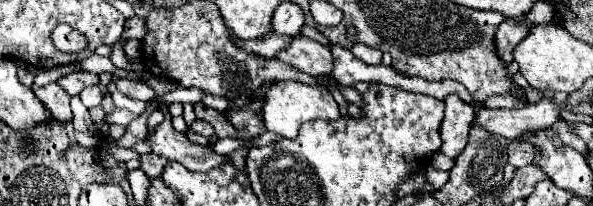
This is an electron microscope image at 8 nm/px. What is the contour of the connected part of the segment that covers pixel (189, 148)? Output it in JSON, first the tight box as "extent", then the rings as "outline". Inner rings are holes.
{"extent":[145,106,247,172],"outline":[[[161,106],[161,110],[165,112],[165,120],[147,132],[145,142],[151,146],[151,150],[159,156],[165,156],[167,160],[175,160],[181,162],[185,168],[193,170],[193,172],[207,172],[215,166],[219,166],[223,160],[233,160],[237,168],[245,168],[245,156],[247,156],[247,148],[239,148],[235,152],[231,152],[229,156],[221,156],[215,154],[209,146],[199,146],[193,144],[185,138],[185,134],[177,132],[171,124],[171,118],[165,110],[165,106]]]}

